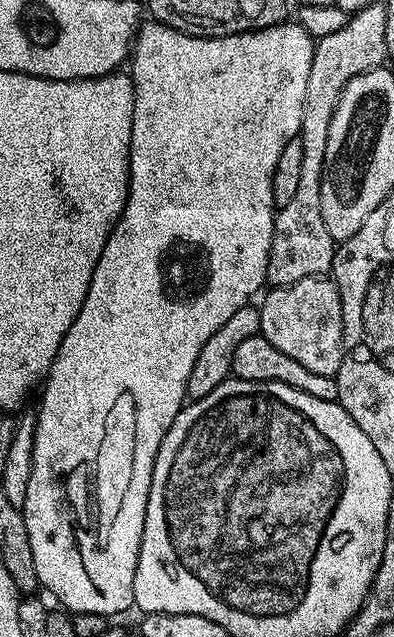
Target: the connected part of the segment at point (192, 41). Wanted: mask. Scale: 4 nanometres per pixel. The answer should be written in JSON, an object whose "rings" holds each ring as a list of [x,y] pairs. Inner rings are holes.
{"rings":[[[143,21],[140,22],[133,36],[133,46],[129,52],[129,74],[131,84],[133,85],[133,117],[131,118],[131,148],[129,149],[129,157],[127,158],[127,200],[123,202],[123,213],[119,216],[110,233],[108,233],[107,240],[103,245],[103,251],[99,255],[99,260],[95,262],[95,272],[91,277],[91,284],[87,290],[85,301],[77,313],[73,325],[65,333],[65,337],[59,346],[59,351],[51,363],[51,370],[47,372],[45,382],[42,384],[42,387],[44,386],[43,396],[39,399],[39,411],[37,410],[37,414],[35,415],[35,440],[33,441],[33,455],[31,457],[32,469],[29,473],[29,489],[25,489],[25,501],[21,508],[25,517],[25,529],[29,529],[29,549],[33,549],[33,565],[37,569],[39,587],[42,590],[47,590],[61,606],[68,607],[68,612],[101,613],[108,617],[114,617],[118,611],[132,610],[135,602],[135,598],[133,597],[133,577],[137,569],[139,550],[141,549],[141,537],[145,529],[145,509],[147,508],[147,498],[149,497],[149,485],[153,477],[153,465],[155,464],[155,458],[159,452],[159,446],[168,425],[177,417],[180,407],[184,406],[187,381],[193,367],[193,361],[197,359],[197,353],[201,351],[205,345],[205,341],[209,341],[209,337],[213,337],[213,333],[217,333],[217,329],[221,329],[221,325],[225,325],[225,321],[229,321],[229,317],[233,317],[233,313],[237,313],[237,309],[248,306],[250,299],[247,298],[259,286],[264,286],[267,278],[267,261],[273,239],[273,225],[275,224],[275,213],[277,210],[273,201],[271,178],[275,172],[277,157],[281,157],[281,149],[285,149],[288,139],[294,139],[299,134],[299,126],[301,125],[301,117],[303,116],[305,89],[307,88],[307,78],[309,77],[309,65],[315,56],[315,44],[316,40],[312,39],[309,33],[305,33],[305,29],[297,21],[284,21],[260,31],[246,31],[240,35],[226,35],[225,37],[213,37],[212,39],[206,39],[200,35],[186,35],[177,29],[165,26],[163,23]]]}

